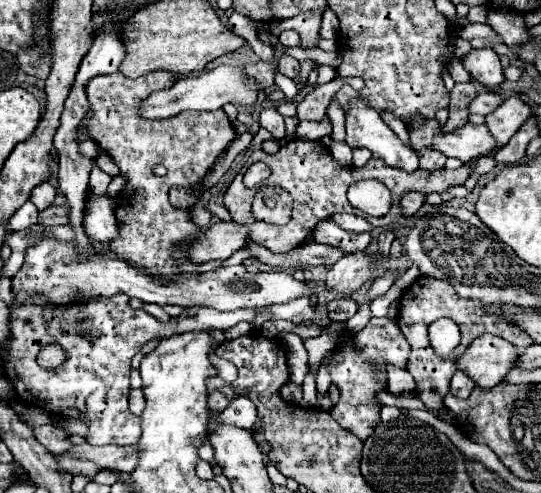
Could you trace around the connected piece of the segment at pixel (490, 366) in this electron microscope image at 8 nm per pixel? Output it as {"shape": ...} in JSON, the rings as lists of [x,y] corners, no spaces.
{"shape":[[[494,334],[478,336],[458,358],[458,368],[464,370],[478,386],[492,388],[500,384],[516,366],[518,346]]]}

